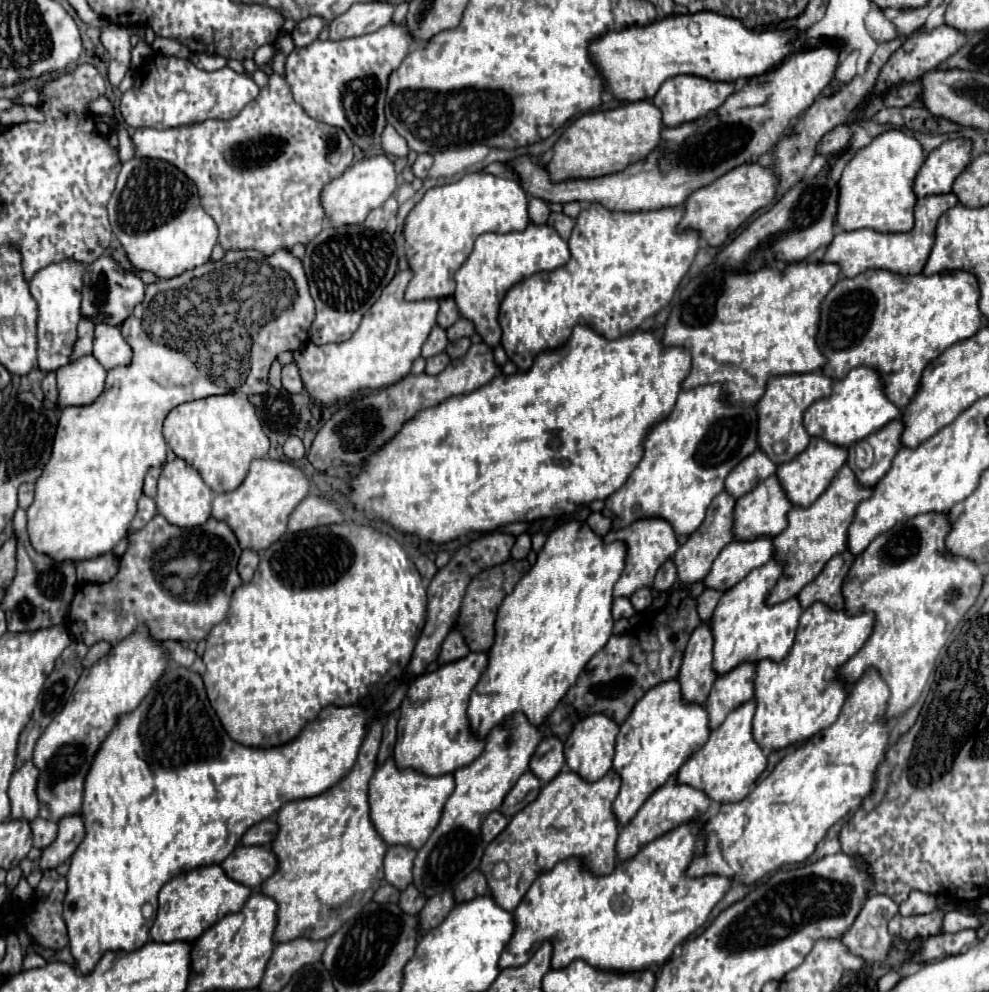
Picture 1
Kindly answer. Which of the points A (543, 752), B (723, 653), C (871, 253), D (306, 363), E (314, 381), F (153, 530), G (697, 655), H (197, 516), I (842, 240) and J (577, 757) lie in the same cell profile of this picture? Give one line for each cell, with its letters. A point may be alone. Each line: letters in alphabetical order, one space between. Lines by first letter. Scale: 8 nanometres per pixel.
A
B
C I
D E
F
G
H
J

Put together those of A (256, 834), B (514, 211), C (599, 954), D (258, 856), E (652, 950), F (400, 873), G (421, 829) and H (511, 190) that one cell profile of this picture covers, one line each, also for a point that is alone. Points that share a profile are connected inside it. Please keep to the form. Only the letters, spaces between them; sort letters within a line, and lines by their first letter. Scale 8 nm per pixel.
A
B H
C E
D
F
G

